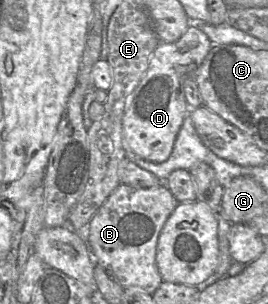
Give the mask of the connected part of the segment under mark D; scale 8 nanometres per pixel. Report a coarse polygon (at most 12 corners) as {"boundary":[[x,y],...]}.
{"boundary":[[188,26],[157,45],[128,97],[127,156],[169,158],[190,109],[184,82],[211,46]]}

